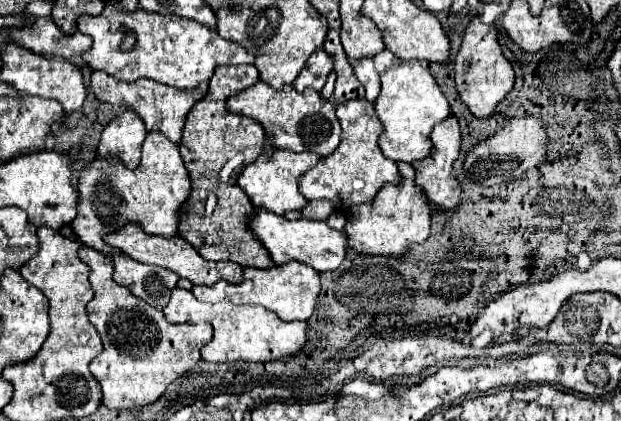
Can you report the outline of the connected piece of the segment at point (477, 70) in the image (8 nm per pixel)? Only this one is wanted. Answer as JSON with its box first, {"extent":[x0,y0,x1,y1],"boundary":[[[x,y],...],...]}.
{"extent":[455,16,513,118],"boundary":[[[473,16],[467,30],[463,32],[461,48],[455,56],[455,88],[461,100],[467,104],[473,116],[489,118],[495,112],[497,102],[501,102],[505,94],[513,88],[513,80],[513,66],[501,52],[495,26],[483,24],[479,16]]]}

